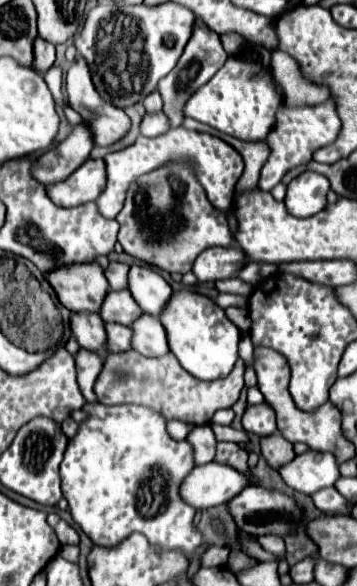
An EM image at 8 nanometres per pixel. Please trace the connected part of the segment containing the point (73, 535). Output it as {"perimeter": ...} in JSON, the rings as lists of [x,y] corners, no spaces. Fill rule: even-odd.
{"perimeter":[[[49,514],[49,526],[55,530],[61,544],[79,544],[79,534],[57,514]]]}

